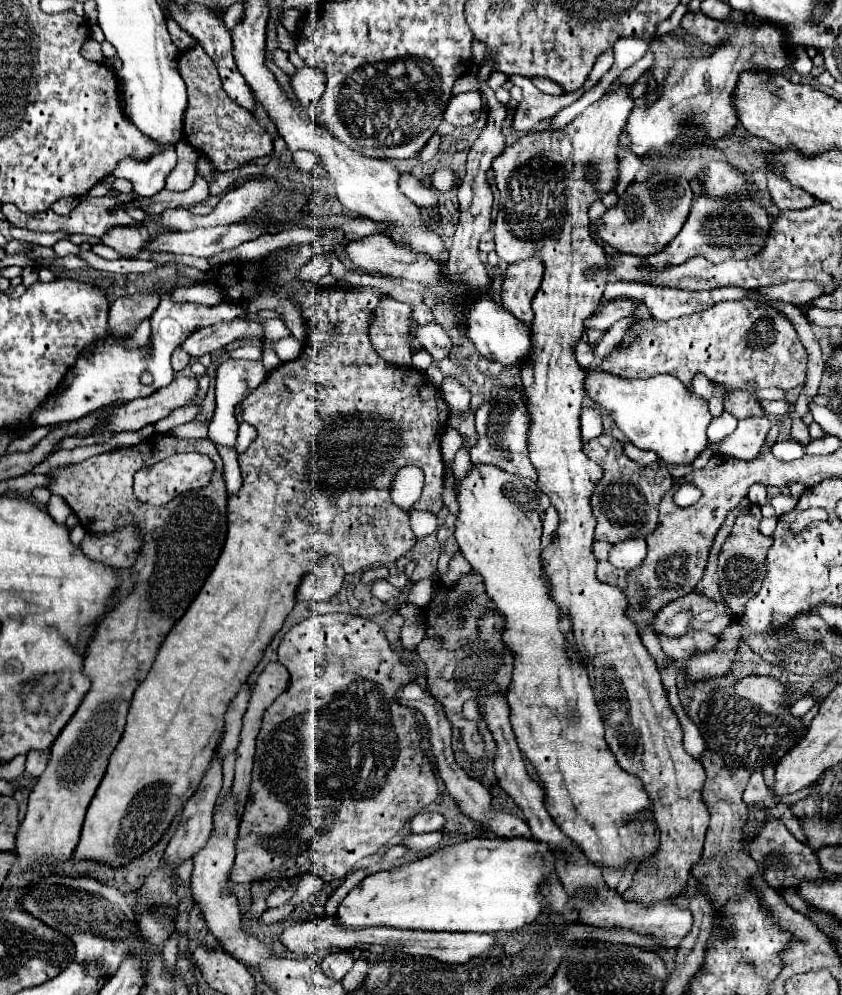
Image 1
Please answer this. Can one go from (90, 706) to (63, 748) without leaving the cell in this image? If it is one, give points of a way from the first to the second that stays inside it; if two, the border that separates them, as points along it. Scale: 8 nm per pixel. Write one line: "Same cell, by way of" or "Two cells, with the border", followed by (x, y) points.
Same cell, by way of (76, 724)

